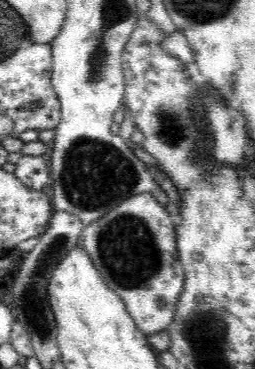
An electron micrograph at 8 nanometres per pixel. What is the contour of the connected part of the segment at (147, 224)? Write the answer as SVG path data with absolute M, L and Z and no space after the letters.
M152 193L131 196L86 225L82 245L105 284L126 304L138 330L148 336L172 325L185 273L179 262L174 224Z

